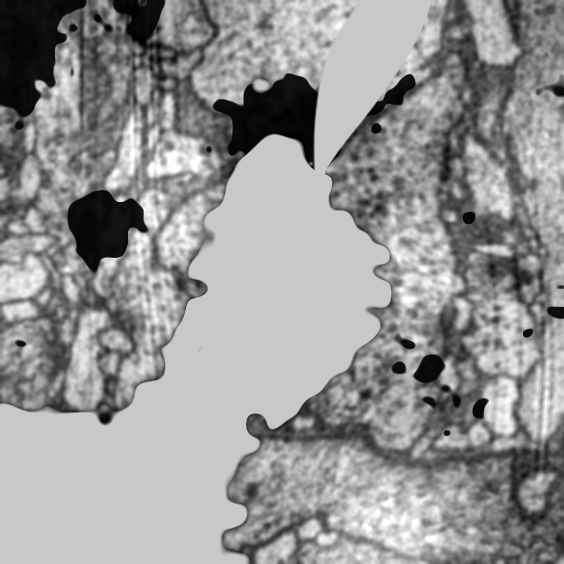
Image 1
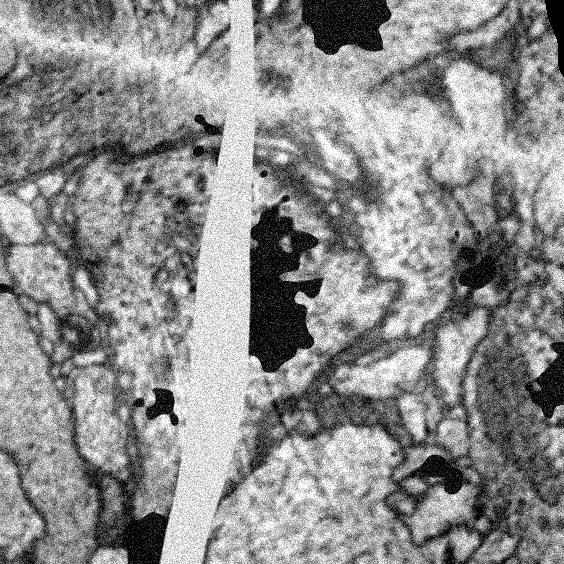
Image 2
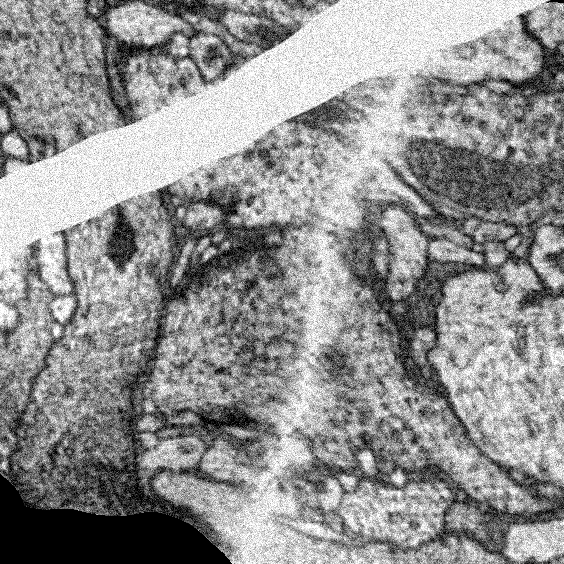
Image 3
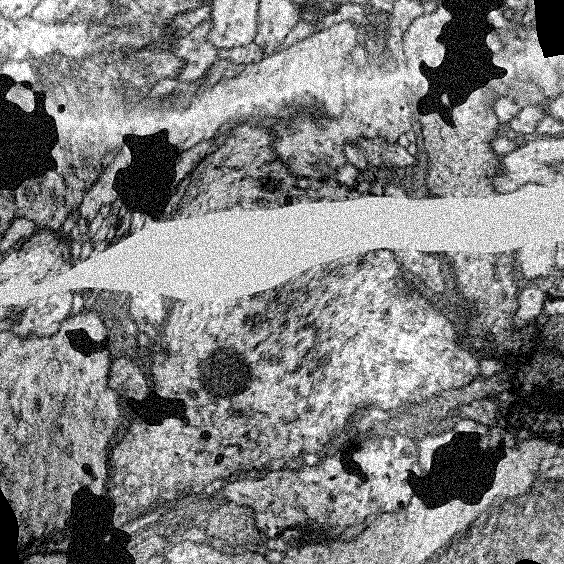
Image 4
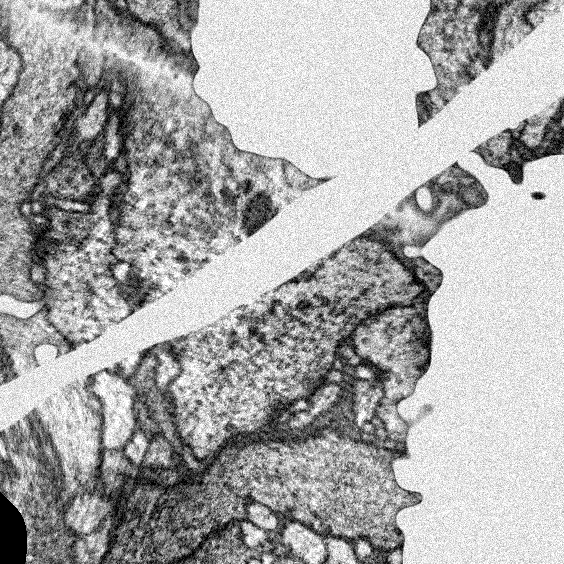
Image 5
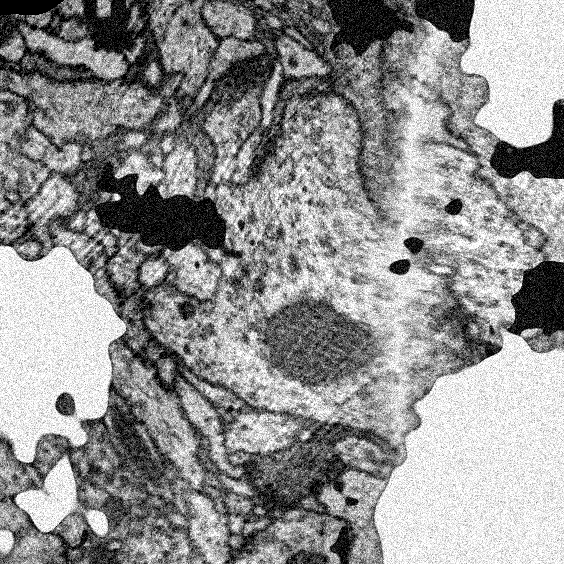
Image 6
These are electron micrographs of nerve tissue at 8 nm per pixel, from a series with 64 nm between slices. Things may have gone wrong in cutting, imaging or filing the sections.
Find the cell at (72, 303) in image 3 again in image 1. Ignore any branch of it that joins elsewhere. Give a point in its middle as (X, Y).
(308, 531)

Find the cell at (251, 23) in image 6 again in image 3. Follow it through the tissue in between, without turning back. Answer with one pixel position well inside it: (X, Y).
(50, 256)

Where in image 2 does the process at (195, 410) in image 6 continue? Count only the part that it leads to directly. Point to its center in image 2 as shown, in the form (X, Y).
(417, 231)

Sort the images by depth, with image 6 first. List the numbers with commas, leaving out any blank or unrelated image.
6, 4, 5, 1, 2, 3

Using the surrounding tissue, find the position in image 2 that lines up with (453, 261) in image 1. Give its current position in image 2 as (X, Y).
(111, 336)

